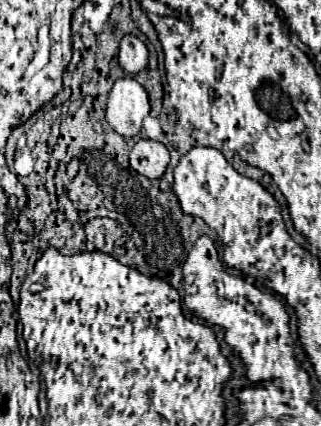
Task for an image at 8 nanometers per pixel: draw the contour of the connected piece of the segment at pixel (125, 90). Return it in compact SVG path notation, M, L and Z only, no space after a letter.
M122 77L114 83L108 105L106 121L122 137L134 137L142 129L144 117L150 113L148 93L134 77Z

